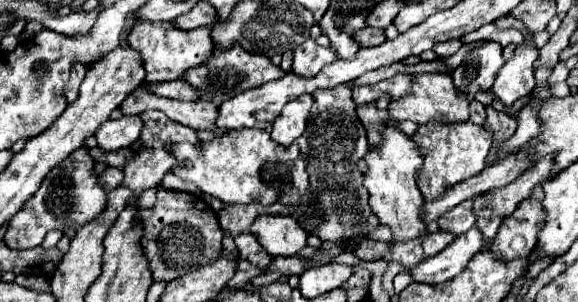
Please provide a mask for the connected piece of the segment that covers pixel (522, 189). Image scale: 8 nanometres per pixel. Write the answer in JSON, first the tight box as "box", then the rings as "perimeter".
{"box":[473,158,551,244],"perimeter":[[[541,158],[535,162],[535,166],[525,170],[511,184],[497,190],[489,190],[487,194],[475,198],[473,202],[473,214],[477,216],[475,226],[481,230],[485,244],[491,244],[491,238],[495,238],[503,218],[513,214],[517,204],[523,198],[527,198],[527,194],[531,194],[533,186],[545,182],[549,176],[551,176],[551,158]]]}

